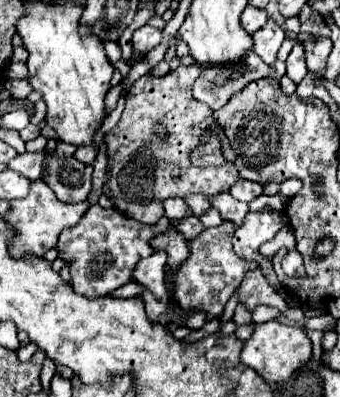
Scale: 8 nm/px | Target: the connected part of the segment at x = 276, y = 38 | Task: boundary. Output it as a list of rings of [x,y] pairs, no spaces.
[[[269,19],[267,25],[257,33],[253,33],[251,37],[253,37],[253,51],[261,55],[265,63],[273,63],[277,59],[277,51],[285,39],[285,33],[273,19]]]

